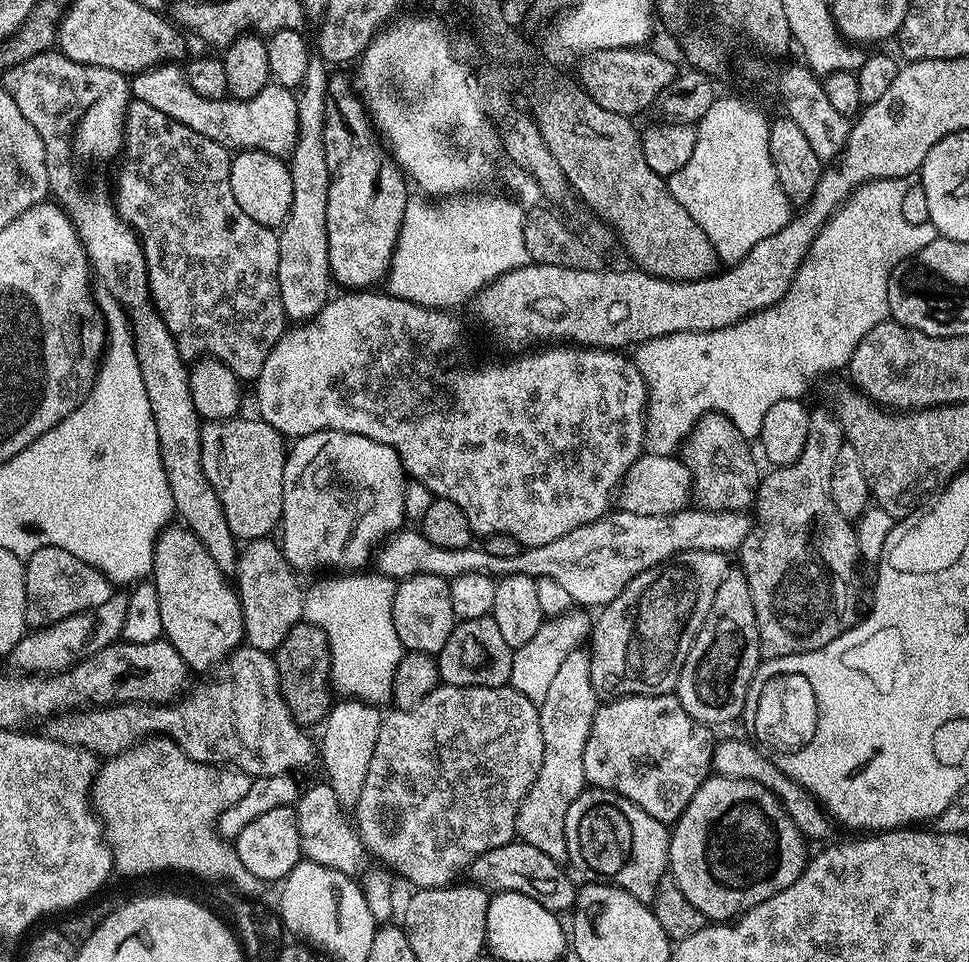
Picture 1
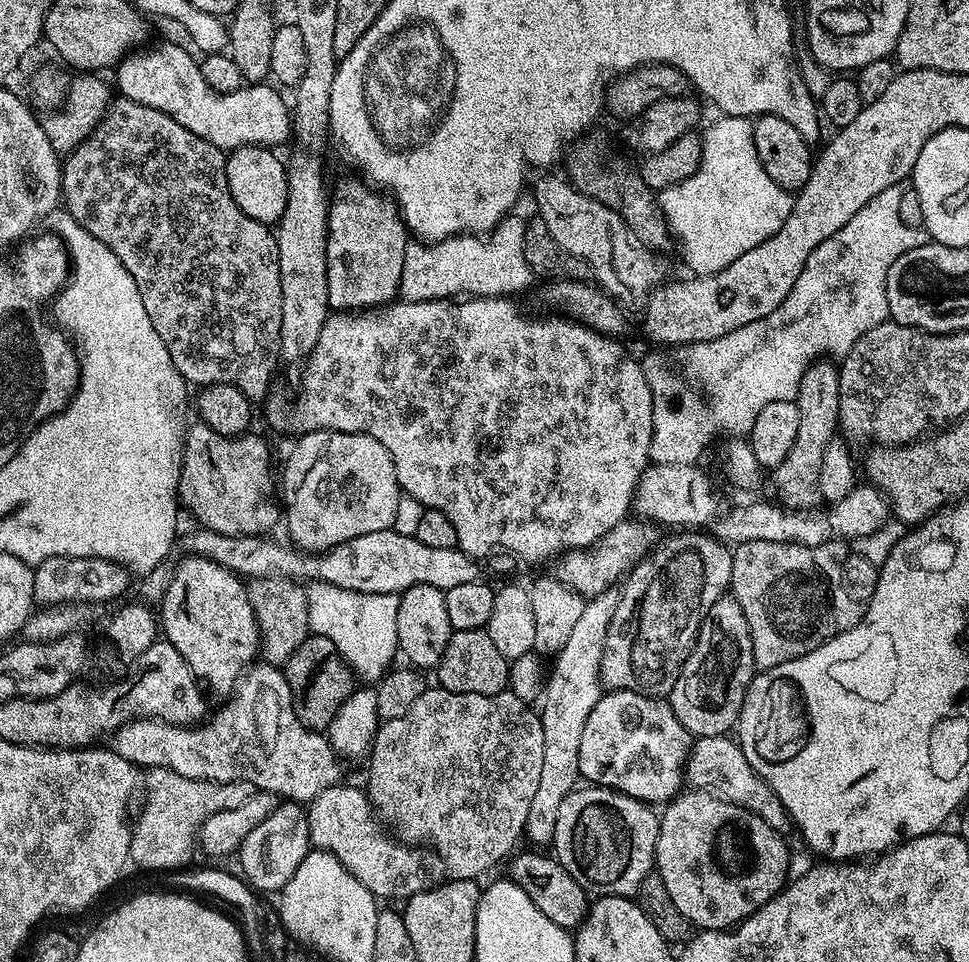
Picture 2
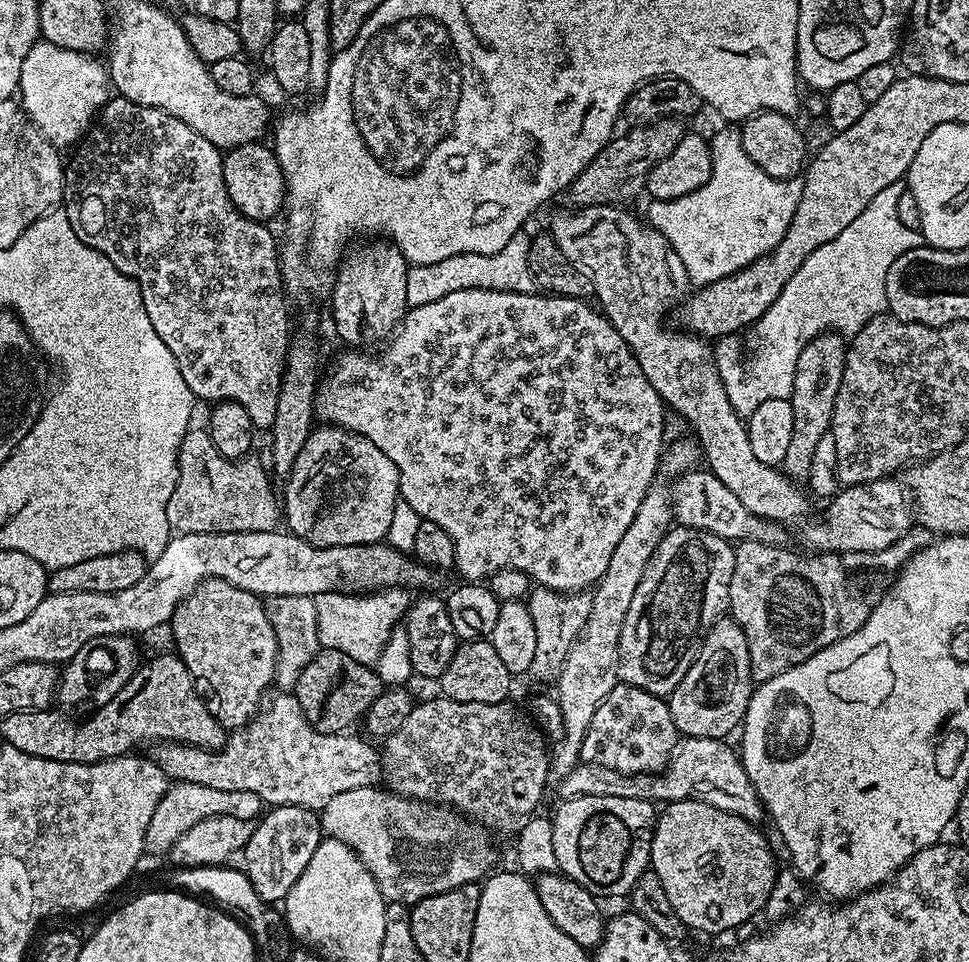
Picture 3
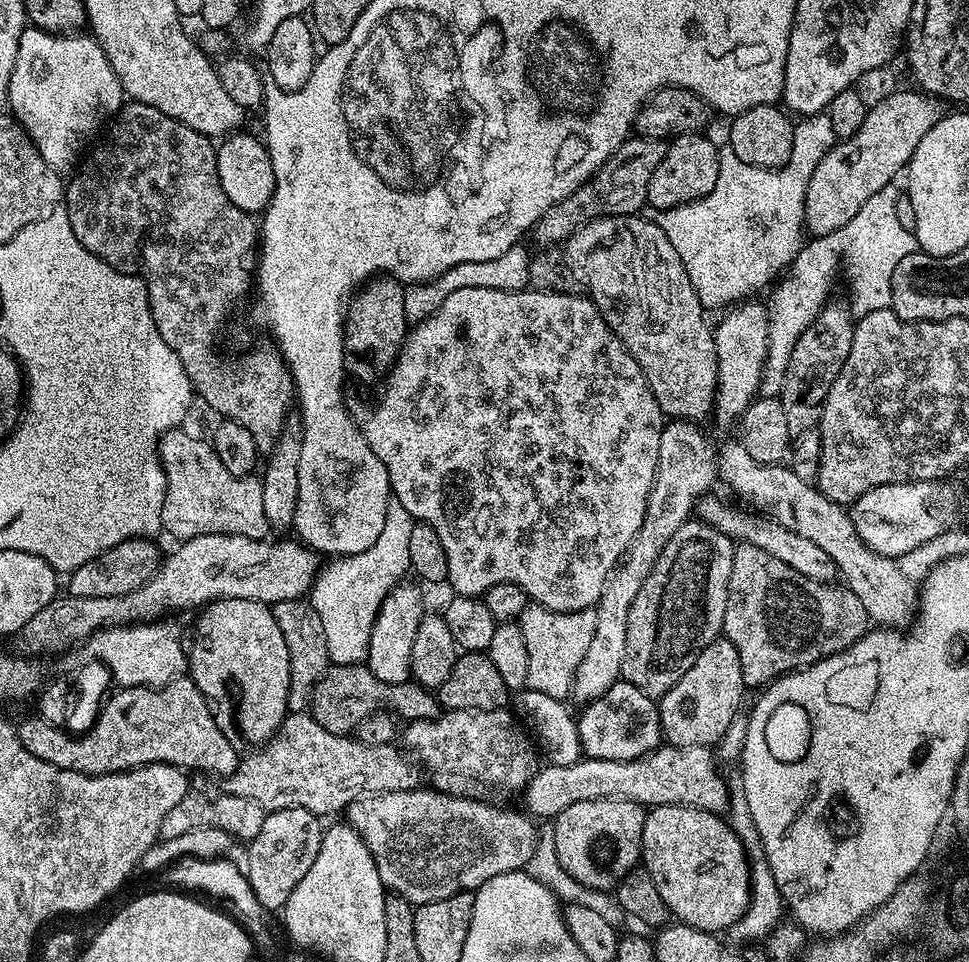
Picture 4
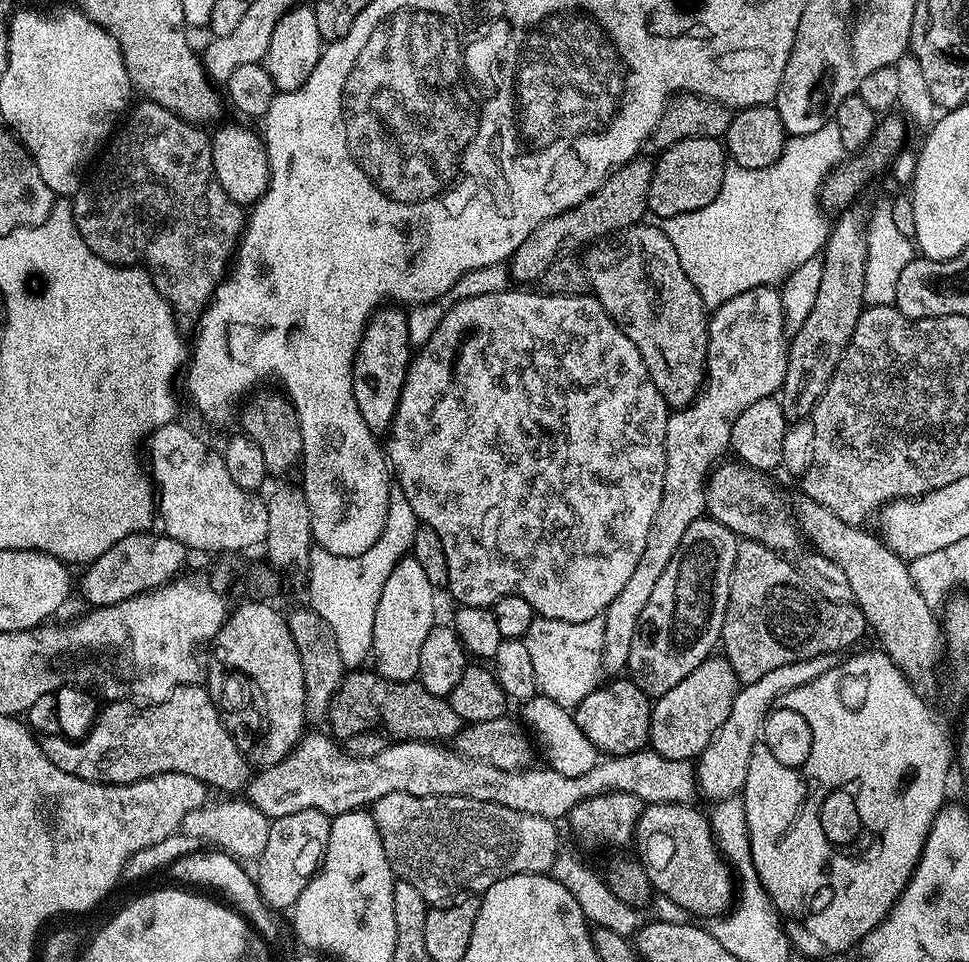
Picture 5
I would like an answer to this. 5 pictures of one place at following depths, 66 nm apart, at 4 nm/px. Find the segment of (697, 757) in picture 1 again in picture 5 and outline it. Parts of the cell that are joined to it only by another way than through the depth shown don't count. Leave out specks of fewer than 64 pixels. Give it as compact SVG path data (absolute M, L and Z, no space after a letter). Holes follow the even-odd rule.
M620 678L609 679L612 680L609 684L601 683L582 698L580 704L574 709L574 722L580 733L596 747L597 753L608 756L625 756L631 752L641 751L648 744L648 726L652 717L652 704L649 697L644 695L644 691L637 684L632 683L631 679L616 679Z

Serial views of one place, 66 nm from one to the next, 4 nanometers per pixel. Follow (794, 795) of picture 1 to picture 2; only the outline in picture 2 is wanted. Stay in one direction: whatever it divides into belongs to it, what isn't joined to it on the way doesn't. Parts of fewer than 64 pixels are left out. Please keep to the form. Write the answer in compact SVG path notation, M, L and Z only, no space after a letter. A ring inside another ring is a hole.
M701 736L692 745L688 753L686 780L693 789L713 793L723 799L741 804L749 810L764 810L773 794L763 778L746 762L746 754L735 739L723 736Z

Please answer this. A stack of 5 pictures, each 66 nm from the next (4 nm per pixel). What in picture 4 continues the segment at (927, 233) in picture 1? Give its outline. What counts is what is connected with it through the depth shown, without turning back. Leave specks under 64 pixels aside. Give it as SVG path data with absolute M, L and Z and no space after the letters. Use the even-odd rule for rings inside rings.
M895 183L888 184L878 194L834 234L826 234L813 239L813 244L805 243L787 269L786 275L775 285L776 293L768 310L768 361L764 364L763 383L779 390L784 386L786 366L794 350L794 342L818 318L824 305L829 303L828 291L832 288L832 279L840 268L840 256L844 256L844 268L852 279L852 304L850 308L857 317L882 310L892 303L890 282L898 262L911 252L917 251L916 234L904 229L898 222L898 198L901 189Z

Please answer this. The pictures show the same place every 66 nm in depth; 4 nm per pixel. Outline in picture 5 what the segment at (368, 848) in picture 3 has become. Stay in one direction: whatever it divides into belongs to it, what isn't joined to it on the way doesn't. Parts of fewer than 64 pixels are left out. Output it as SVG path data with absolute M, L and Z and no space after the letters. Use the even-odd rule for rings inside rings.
M386 794L371 805L370 817L379 832L382 850L396 880L405 880L429 905L451 901L461 894L482 894L494 882L514 874L544 874L558 855L557 825L551 820L522 814L506 806L478 802L469 796L411 796Z

